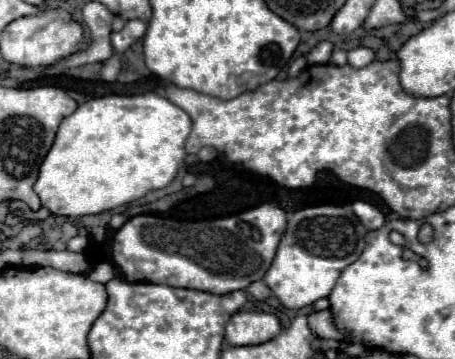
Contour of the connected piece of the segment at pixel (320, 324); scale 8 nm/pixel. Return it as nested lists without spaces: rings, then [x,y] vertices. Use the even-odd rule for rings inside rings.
[[[329,309],[321,310],[321,312],[311,312],[309,314],[309,328],[319,338],[331,338],[331,340],[343,340],[345,338],[345,334],[335,328],[333,316],[331,316]]]

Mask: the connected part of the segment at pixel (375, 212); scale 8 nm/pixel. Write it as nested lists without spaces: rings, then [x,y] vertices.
[[[357,200],[353,202],[353,212],[355,216],[359,216],[361,224],[367,228],[367,230],[377,230],[385,224],[385,216],[379,208],[375,208],[373,204],[369,202],[363,202],[363,200]]]

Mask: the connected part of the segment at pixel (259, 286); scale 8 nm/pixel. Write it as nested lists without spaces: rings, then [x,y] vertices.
[[[257,280],[255,284],[247,286],[247,292],[255,298],[255,300],[267,300],[271,296],[271,290],[267,288],[267,284],[263,280]]]

